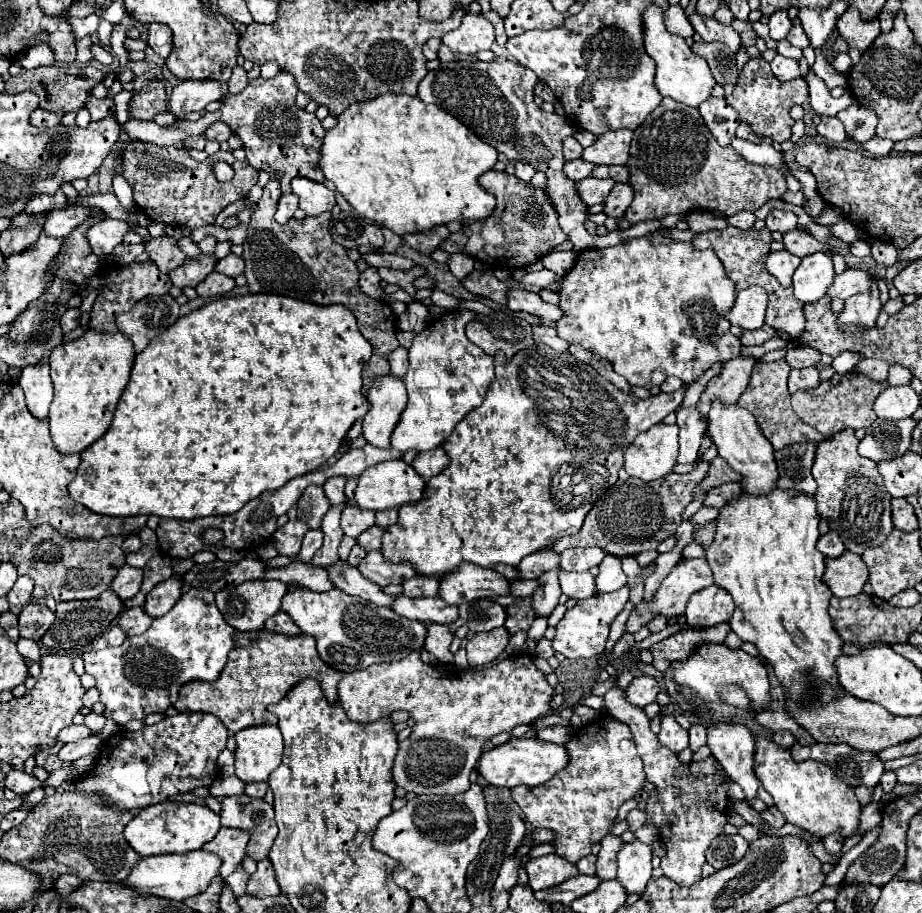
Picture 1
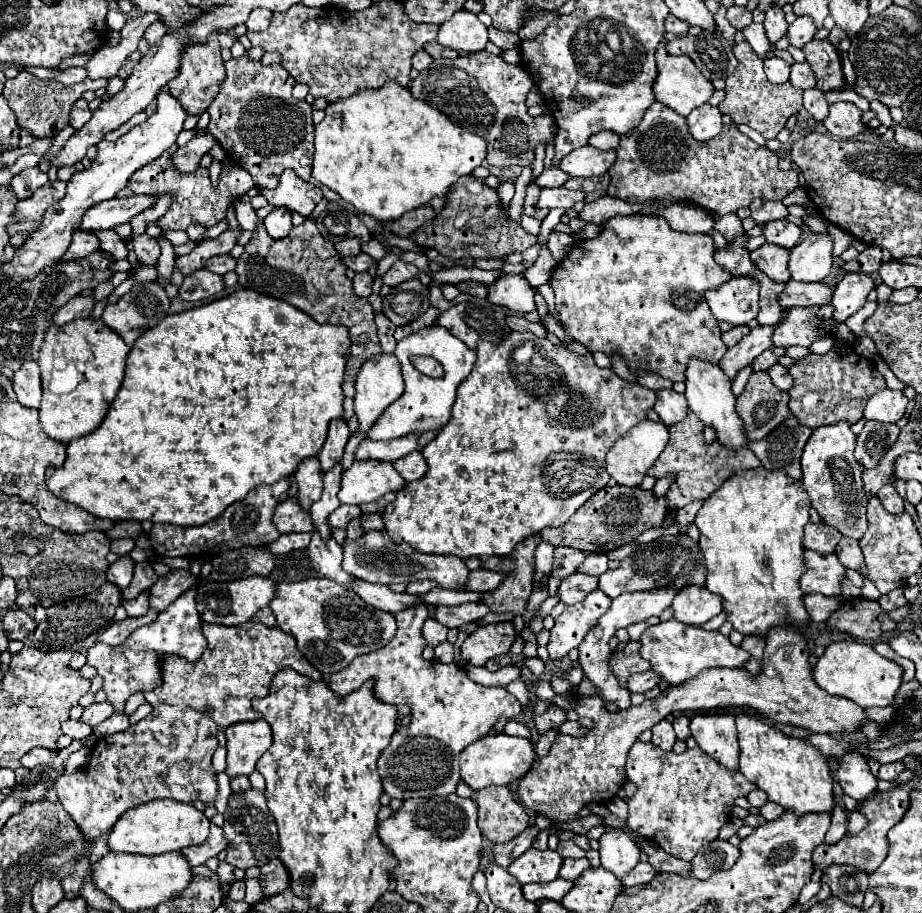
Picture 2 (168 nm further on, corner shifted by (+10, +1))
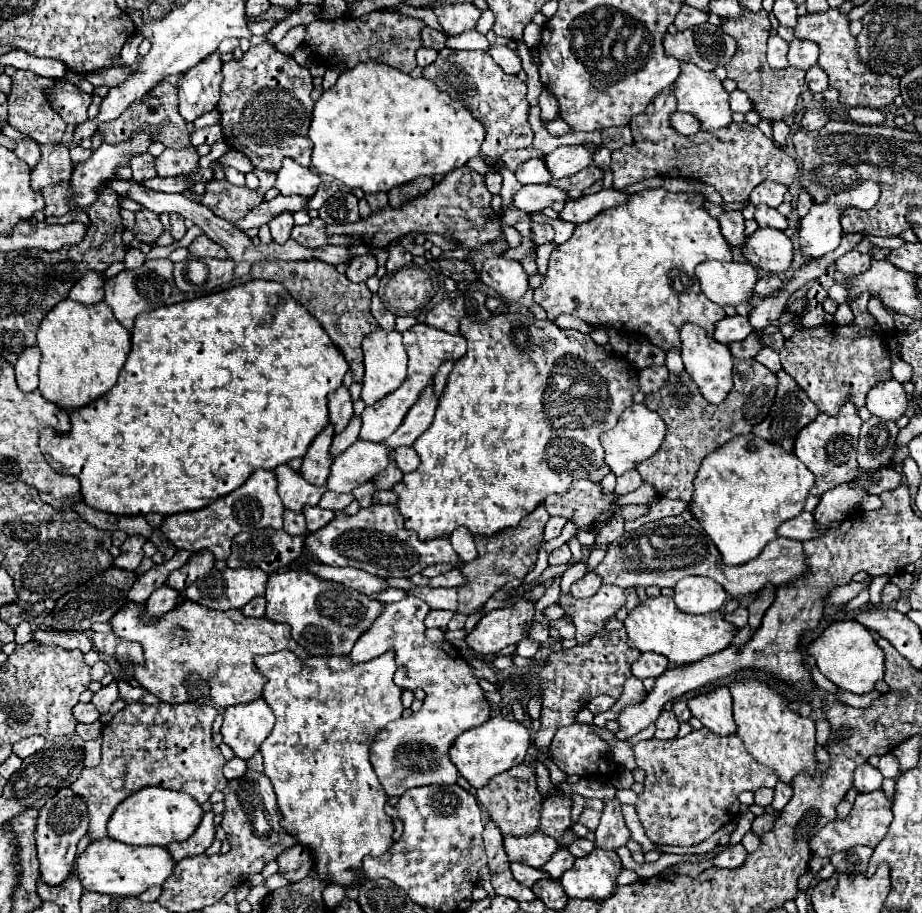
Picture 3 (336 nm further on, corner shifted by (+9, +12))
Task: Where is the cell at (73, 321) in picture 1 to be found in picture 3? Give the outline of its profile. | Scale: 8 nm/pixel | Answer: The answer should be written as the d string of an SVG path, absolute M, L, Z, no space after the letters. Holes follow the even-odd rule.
M87 271L79 283L71 289L69 297L83 303L83 305L93 305L103 301L103 287L105 287L105 277L99 271Z

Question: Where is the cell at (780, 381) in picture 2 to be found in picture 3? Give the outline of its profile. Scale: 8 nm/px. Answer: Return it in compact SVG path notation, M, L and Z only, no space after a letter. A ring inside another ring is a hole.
M763 347L761 351L759 351L759 355L755 357L755 361L759 361L761 365L765 365L769 371L779 371L779 367L781 367L781 361L779 361L779 353L777 351L773 351L773 349L769 349L769 347Z

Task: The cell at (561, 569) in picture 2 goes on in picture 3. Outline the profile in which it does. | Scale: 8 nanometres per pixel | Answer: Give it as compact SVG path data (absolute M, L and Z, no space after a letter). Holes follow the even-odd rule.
M563 545L563 547L555 549L555 551L549 555L549 565L563 565L563 563L567 563L569 559L571 559L571 551L569 551L567 545Z

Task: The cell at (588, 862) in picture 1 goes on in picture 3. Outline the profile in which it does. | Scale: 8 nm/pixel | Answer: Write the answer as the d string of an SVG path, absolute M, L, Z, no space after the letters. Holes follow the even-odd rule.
M563 847L559 851L555 851L555 855L541 867L543 871L547 871L547 875L551 875L553 879L561 879L561 875L573 865L575 857Z

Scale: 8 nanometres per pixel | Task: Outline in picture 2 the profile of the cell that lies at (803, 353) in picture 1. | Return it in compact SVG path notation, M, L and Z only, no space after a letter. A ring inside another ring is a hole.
M770 348L770 350L764 350L754 362L752 362L752 368L754 370L768 370L772 368L774 364L778 364L778 358L784 356L786 350L784 348Z

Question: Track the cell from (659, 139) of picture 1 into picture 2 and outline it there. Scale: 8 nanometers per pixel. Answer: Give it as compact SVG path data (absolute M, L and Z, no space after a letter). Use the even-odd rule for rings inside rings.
M654 102L642 122L620 136L616 162L608 170L612 180L608 194L630 204L662 204L664 208L686 202L712 214L730 214L750 206L754 198L782 200L798 186L796 170L780 170L776 152L760 148L738 128L726 128L708 142L692 138L686 118L668 106Z

